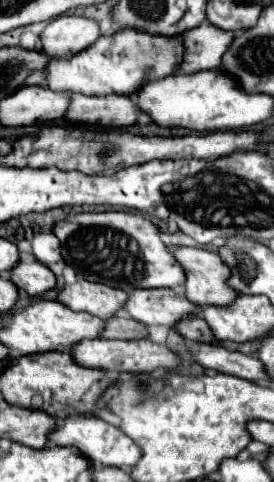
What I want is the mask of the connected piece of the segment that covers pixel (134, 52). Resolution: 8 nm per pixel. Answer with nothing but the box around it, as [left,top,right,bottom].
[45,30,183,96]

